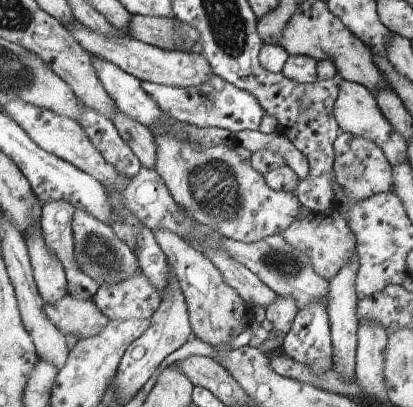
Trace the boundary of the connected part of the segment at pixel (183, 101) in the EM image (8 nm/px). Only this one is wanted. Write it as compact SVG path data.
M217 75L201 86L190 86L190 88L177 88L147 81L142 82L142 87L145 94L149 94L158 103L162 112L169 114L175 121L195 127L219 127L233 133L245 129L258 130L265 114L255 96Z

